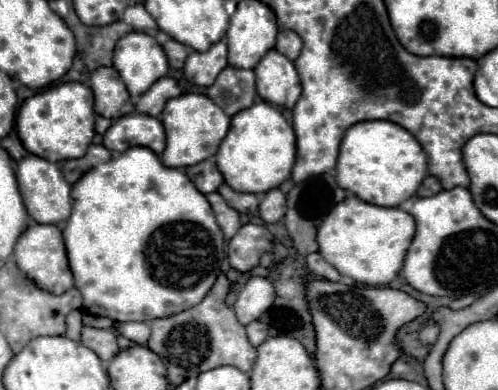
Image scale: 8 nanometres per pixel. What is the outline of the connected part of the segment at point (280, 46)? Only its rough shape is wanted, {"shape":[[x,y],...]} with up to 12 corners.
{"shape":[[281,30],[275,50],[295,60],[301,38],[293,30]]}

